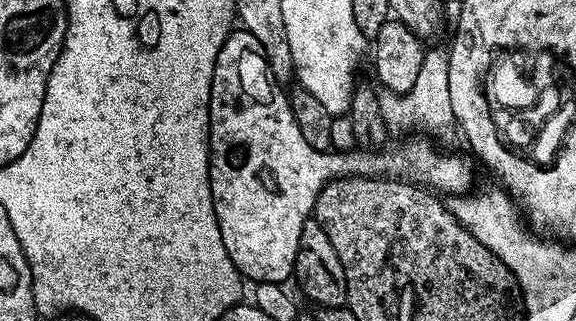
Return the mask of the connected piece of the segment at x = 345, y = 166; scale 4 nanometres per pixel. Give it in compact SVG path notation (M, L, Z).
M246 31L229 33L214 63L208 108L208 174L218 231L222 231L226 255L241 278L275 285L289 280L296 272L302 227L313 216L322 187L345 174L409 180L447 195L462 195L473 188L473 162L467 156L442 153L422 137L404 145L393 142L382 150L314 151L298 131L288 93L279 88L283 89L268 69L262 43Z

